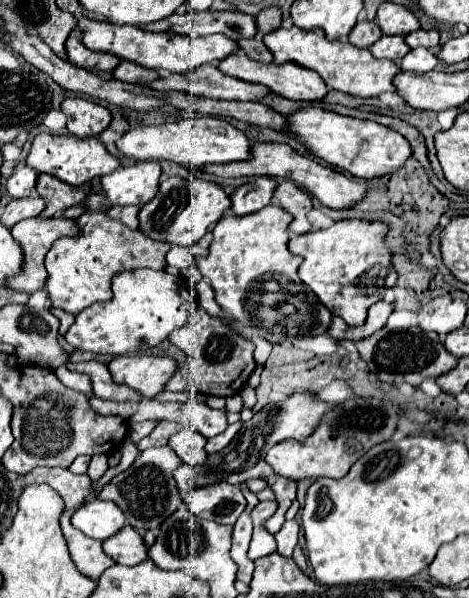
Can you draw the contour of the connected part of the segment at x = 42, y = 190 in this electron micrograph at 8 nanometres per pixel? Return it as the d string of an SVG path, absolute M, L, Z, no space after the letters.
M41 173L37 179L37 193L47 203L41 217L53 217L57 211L65 211L69 207L83 203L93 193L93 187L91 187L91 183L73 187L73 185L53 177L53 175Z

